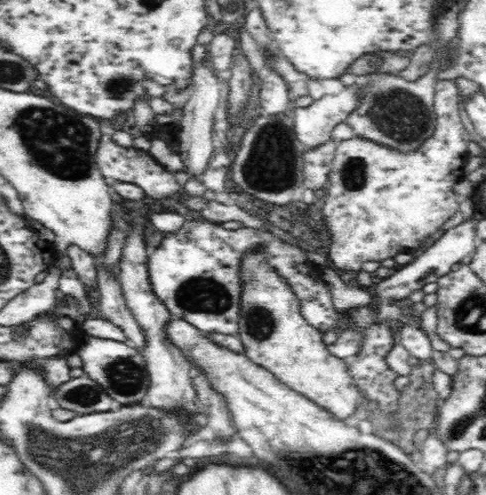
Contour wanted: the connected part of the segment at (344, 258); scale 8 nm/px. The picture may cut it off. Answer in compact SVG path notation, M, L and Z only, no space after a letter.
M438 78L435 82L434 109L437 123L435 133L424 146L415 151L400 153L388 147L372 143L360 137L336 141L334 158L328 172L329 183L322 207L323 220L331 238L328 255L335 266L360 271L362 263L381 262L396 254L417 254L423 249L427 238L435 238L444 222L448 222L459 205L453 186L465 177L464 165L468 158L470 134L460 119L459 91L454 80Z

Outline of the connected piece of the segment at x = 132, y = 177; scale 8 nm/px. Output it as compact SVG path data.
M102 134L98 138L95 162L98 165L98 170L107 181L135 184L144 190L149 199L163 201L182 191L180 184L174 180L174 176L166 170L164 165L158 164L158 161L150 156L149 151L142 152L140 149L119 146L108 134Z

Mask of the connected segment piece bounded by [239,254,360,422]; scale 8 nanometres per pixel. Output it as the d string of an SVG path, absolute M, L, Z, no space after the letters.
M262 254L245 256L241 276L246 281L246 288L241 296L239 336L245 355L280 382L322 407L331 418L351 422L360 401L356 385L344 360L332 355L326 349L323 334L316 332L303 319L294 291L290 291L290 287L263 264Z

